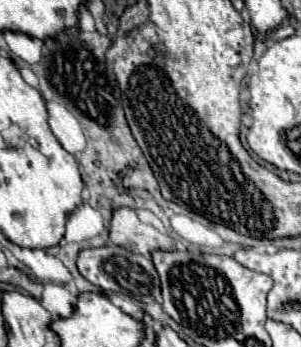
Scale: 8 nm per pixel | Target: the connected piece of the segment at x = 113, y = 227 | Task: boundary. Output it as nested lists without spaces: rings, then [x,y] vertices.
[[[119,207],[113,211],[111,225],[109,225],[109,239],[113,245],[125,247],[133,253],[149,257],[153,249],[175,249],[175,243],[171,237],[159,233],[155,227],[141,223],[133,209]]]

